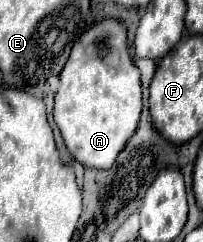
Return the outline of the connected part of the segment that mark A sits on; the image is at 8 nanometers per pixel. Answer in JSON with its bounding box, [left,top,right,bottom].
[54,18,142,168]

